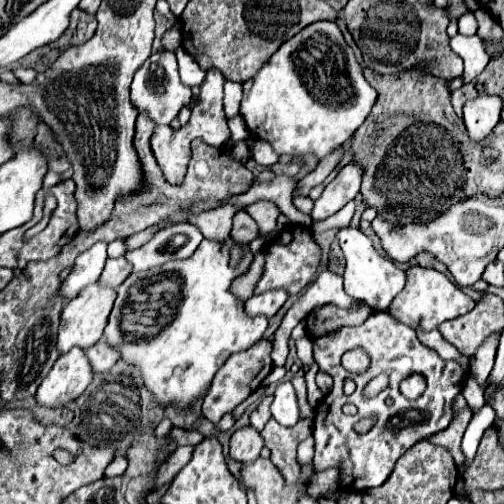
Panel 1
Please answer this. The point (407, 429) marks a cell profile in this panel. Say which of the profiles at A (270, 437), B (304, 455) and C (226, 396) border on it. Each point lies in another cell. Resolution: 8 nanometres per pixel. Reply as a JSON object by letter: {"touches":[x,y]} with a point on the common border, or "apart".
{"A":{"touches":[312,426]},"B":{"touches":[314,448]},"C":"apart"}

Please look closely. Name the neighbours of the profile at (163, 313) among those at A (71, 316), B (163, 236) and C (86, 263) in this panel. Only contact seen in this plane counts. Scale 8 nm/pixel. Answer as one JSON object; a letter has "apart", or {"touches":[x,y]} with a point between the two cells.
{"A":{"touches":[110,312]},"B":{"touches":[171,260]},"C":"apart"}

